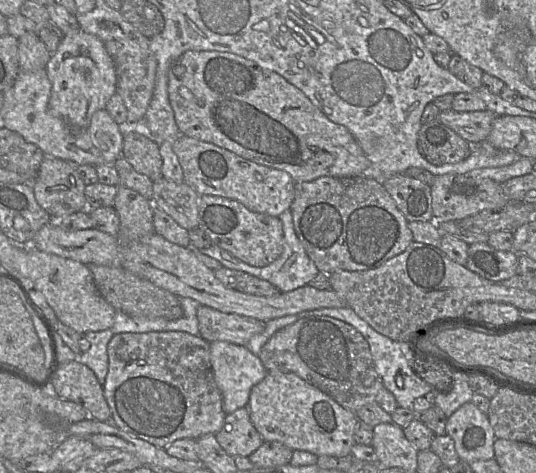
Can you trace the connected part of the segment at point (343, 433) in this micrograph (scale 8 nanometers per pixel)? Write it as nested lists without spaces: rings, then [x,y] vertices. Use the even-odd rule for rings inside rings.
[[[268,371],[262,381],[252,387],[246,405],[250,420],[264,441],[278,441],[294,450],[302,450],[316,456],[344,457],[351,454],[355,444],[354,431],[358,424],[355,412],[350,411],[330,396],[304,381],[294,373]]]

